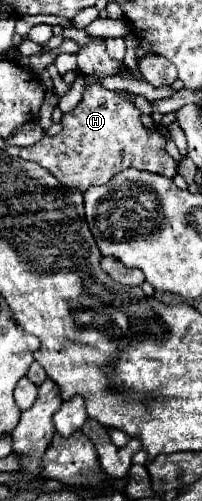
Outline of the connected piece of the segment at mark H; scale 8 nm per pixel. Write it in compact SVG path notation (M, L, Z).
M91 84L85 88L77 108L63 114L63 132L41 138L37 144L23 148L19 156L37 162L65 188L79 192L85 192L95 184L105 184L127 168L173 178L177 174L177 162L167 154L165 138L143 126L141 114L143 112L127 98L127 92L113 92L101 84Z

